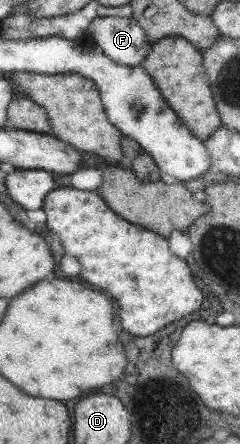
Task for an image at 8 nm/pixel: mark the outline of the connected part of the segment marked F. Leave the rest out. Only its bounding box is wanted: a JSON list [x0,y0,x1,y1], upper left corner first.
[85,16,152,67]

